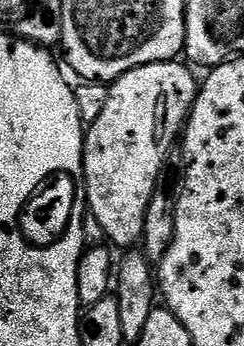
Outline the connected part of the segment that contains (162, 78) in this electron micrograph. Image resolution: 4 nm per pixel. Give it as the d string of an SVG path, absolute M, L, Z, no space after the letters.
M151 62L116 79L107 87L104 107L84 135L82 194L88 197L86 210L94 214L113 247L132 248L141 241L154 184L158 184L168 153L177 145L196 102L198 78L181 62Z

